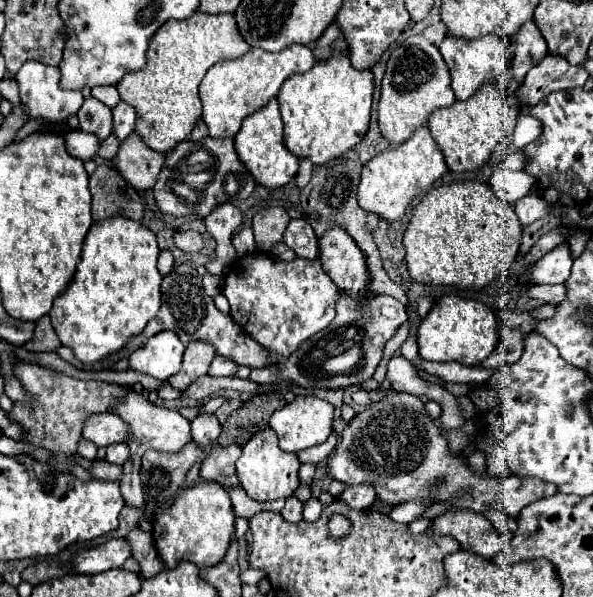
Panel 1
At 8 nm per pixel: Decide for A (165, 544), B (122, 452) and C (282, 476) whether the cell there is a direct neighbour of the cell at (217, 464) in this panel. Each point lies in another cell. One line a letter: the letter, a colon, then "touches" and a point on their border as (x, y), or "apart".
A: touches (212, 481)
B: apart
C: touches (234, 466)

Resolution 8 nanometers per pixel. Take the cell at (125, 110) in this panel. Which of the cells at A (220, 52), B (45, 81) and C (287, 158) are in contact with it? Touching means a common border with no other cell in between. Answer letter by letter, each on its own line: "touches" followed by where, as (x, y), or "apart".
A: touches (134, 111)
B: apart
C: apart

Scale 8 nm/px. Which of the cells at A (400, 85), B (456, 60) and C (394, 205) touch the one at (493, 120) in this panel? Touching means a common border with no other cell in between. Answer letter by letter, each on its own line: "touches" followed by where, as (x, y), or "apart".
A: touches (437, 109)
B: touches (475, 91)
C: touches (437, 145)

